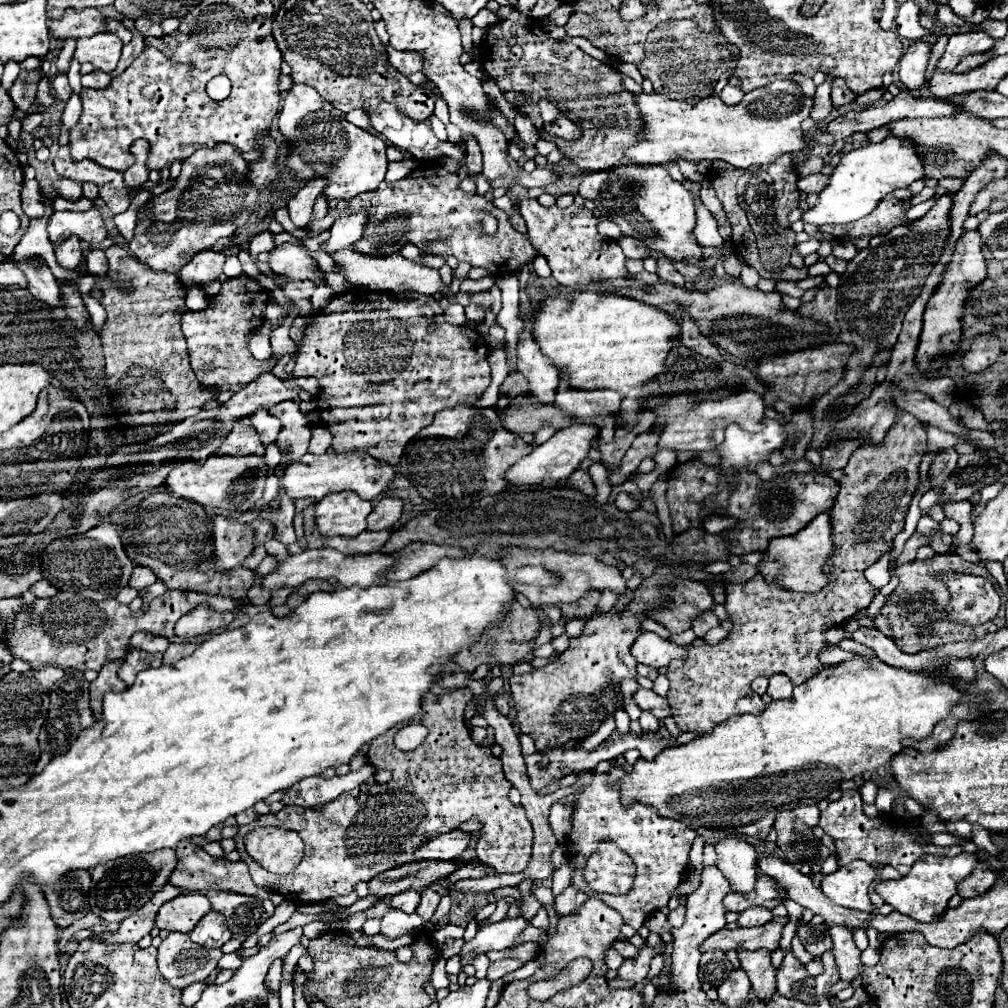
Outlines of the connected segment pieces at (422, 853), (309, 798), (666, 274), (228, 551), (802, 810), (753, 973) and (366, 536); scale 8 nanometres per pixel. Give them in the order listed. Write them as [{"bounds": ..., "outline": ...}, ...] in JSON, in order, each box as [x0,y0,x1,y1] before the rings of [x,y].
[{"bounds":[415,830,471,860],"outline":[[[453,830],[447,834],[441,834],[427,844],[423,844],[419,850],[415,850],[417,860],[459,860],[463,850],[467,850],[471,842],[471,834],[463,830]]]},{"bounds":[283,764,375,808],"outline":[[[365,764],[357,772],[349,772],[345,776],[333,776],[333,778],[321,778],[321,776],[309,776],[301,780],[301,784],[295,784],[285,792],[283,802],[285,804],[297,804],[305,808],[321,806],[325,802],[335,800],[339,794],[353,790],[355,786],[363,784],[371,774],[375,774],[375,768],[371,764]]]},{"bounds":[657,258,685,286],"outline":[[[657,258],[657,276],[661,280],[669,280],[677,286],[685,286],[685,278],[675,270],[675,266],[669,258]]]},{"bounds":[213,516,255,570],"outline":[[[217,516],[213,520],[213,540],[215,540],[215,558],[219,570],[229,570],[241,566],[241,562],[253,554],[255,532],[249,524],[237,520],[227,520]]]},{"bounds":[793,805,819,826],"outline":[[[816,805],[798,806],[793,809],[795,816],[799,816],[807,826],[817,826],[819,822],[819,808]]]},{"bounds":[737,948,775,1000],"outline":[[[739,948],[737,954],[741,960],[741,968],[751,980],[753,996],[757,996],[759,1000],[771,1000],[771,996],[775,994],[775,970],[771,966],[771,952],[765,948],[753,952]]]},{"bounds":[325,528,395,552],"outline":[[[387,528],[387,530],[379,530],[379,532],[361,532],[357,538],[325,538],[325,546],[341,550],[341,552],[373,552],[373,550],[381,550],[389,536],[395,532],[395,528]]]}]

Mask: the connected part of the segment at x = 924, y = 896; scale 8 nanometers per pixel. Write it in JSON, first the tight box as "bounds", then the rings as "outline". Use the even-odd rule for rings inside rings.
{"bounds":[875,852,977,922],"outline":[[[961,852],[959,856],[937,856],[937,858],[923,858],[913,864],[909,874],[901,876],[899,880],[883,880],[875,886],[875,892],[893,906],[893,910],[911,916],[919,922],[935,920],[945,912],[947,902],[957,892],[957,884],[971,874],[971,870],[977,866],[977,858],[973,854]]]}

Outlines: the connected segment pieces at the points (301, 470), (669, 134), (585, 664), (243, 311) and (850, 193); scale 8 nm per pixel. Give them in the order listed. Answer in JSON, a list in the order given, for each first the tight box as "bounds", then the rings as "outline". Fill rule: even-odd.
[{"bounds":[279,452,395,502],"outline":[[[327,452],[323,456],[305,454],[297,462],[285,464],[279,488],[285,490],[293,502],[299,498],[321,500],[327,494],[345,490],[357,492],[363,500],[373,500],[387,488],[387,484],[393,480],[393,474],[395,474],[393,466],[379,462],[369,454],[335,454],[335,452]]]},{"bounds":[627,80,813,170],"outline":[[[777,80],[763,88],[757,88],[753,92],[747,92],[741,104],[727,106],[719,100],[719,96],[703,98],[695,104],[689,102],[675,102],[663,94],[635,94],[637,106],[645,118],[645,132],[643,142],[627,148],[627,158],[631,158],[635,164],[647,166],[647,164],[667,164],[677,158],[687,158],[691,162],[699,160],[725,160],[731,166],[737,166],[741,170],[751,166],[763,166],[775,162],[781,154],[799,152],[805,148],[805,132],[801,128],[801,122],[809,118],[809,112],[813,108],[813,98],[805,96],[801,88],[789,80]]]},{"bounds":[511,566,679,748],"outline":[[[663,566],[651,578],[643,580],[643,586],[635,592],[635,600],[627,606],[625,612],[617,614],[611,610],[605,616],[591,616],[585,624],[583,636],[571,638],[569,648],[543,668],[537,668],[529,674],[511,676],[511,696],[517,710],[517,726],[521,732],[533,736],[537,748],[549,748],[549,744],[567,744],[575,738],[587,738],[597,732],[605,716],[615,714],[615,702],[623,702],[621,696],[613,690],[613,684],[619,684],[627,678],[637,678],[637,660],[631,656],[631,644],[635,636],[641,634],[639,622],[647,618],[647,608],[655,608],[657,600],[661,602],[663,588],[657,582],[667,584],[679,576],[675,568]]]},{"bounds":[181,272,277,392],"outline":[[[241,272],[237,278],[225,280],[221,286],[221,292],[211,298],[209,306],[201,312],[185,312],[181,318],[181,330],[189,346],[191,356],[191,368],[195,376],[199,378],[201,388],[217,388],[217,390],[229,390],[237,392],[251,380],[255,380],[263,372],[271,372],[277,364],[277,358],[271,356],[269,360],[255,360],[249,352],[249,340],[251,336],[261,328],[265,316],[265,306],[269,298],[257,298],[257,300],[243,300],[237,298],[239,294],[249,292],[261,292],[265,286],[257,282],[255,278]]]},{"bounds":[803,136,925,226],"outline":[[[889,136],[883,142],[869,142],[857,150],[847,152],[835,172],[829,176],[827,188],[817,196],[817,204],[803,212],[803,222],[815,226],[855,222],[873,212],[889,192],[897,188],[907,188],[915,180],[923,180],[925,170],[915,146],[917,144],[909,138]]]}]

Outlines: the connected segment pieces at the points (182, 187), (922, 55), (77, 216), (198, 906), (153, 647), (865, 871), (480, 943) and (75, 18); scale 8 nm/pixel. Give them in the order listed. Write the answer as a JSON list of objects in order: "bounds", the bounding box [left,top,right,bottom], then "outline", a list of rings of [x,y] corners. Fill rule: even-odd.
[{"bounds":[129,144,259,274],"outline":[[[217,144],[215,148],[203,148],[197,150],[193,156],[189,156],[183,162],[183,170],[179,178],[175,180],[173,188],[153,196],[153,208],[149,212],[139,210],[139,224],[135,228],[135,236],[129,242],[129,250],[133,258],[137,258],[141,264],[147,264],[153,272],[167,272],[177,274],[197,252],[205,248],[213,248],[221,238],[229,238],[245,226],[253,210],[259,210],[259,192],[253,188],[245,176],[247,162],[241,158],[241,152],[231,144]]]},{"bounds":[899,40,931,90],"outline":[[[919,40],[911,44],[911,50],[905,52],[901,66],[899,66],[899,78],[909,90],[919,90],[927,84],[925,70],[931,56],[931,44],[925,40]]]},{"bounds":[47,208,107,244],"outline":[[[97,208],[87,212],[55,212],[49,220],[47,232],[53,244],[63,242],[69,236],[77,236],[91,244],[99,244],[107,238],[107,228]]]},{"bounds":[157,892,211,932],"outline":[[[187,892],[163,904],[157,914],[157,928],[167,932],[191,932],[195,924],[211,910],[205,894]]]},{"bounds":[129,632,171,652],"outline":[[[137,632],[131,638],[129,648],[141,648],[145,652],[165,652],[171,642],[163,636],[155,636],[151,632]]]},{"bounds":[819,860,879,912],"outline":[[[855,860],[853,864],[841,866],[833,874],[827,874],[821,880],[819,888],[829,900],[843,908],[871,912],[869,886],[873,884],[877,874],[879,874],[877,868],[869,866],[867,862]]]},{"bounds":[459,916,529,966],"outline":[[[521,916],[517,918],[505,918],[501,922],[495,922],[495,924],[487,924],[487,926],[481,926],[477,936],[471,940],[471,942],[465,942],[461,952],[459,952],[459,958],[461,958],[461,964],[467,966],[471,964],[471,960],[483,952],[489,952],[489,950],[505,950],[513,944],[513,940],[517,938],[517,934],[521,930],[525,930],[529,926],[529,922]]]},{"bounds":[49,8,107,40],"outline":[[[85,8],[81,12],[65,12],[61,20],[49,20],[51,34],[57,40],[85,38],[99,32],[107,32],[107,16],[97,8]]]}]

